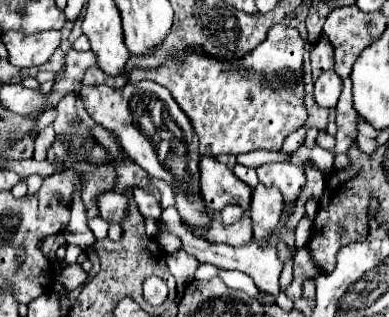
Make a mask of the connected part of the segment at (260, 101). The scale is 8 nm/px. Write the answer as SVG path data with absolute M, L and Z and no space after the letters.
M272 25L266 33L266 39L240 59L216 59L208 55L202 47L188 47L176 53L176 57L166 59L164 65L156 69L132 69L124 71L124 77L130 83L148 79L170 89L180 109L190 117L194 131L200 135L200 155L212 155L212 157L220 153L240 155L256 149L280 151L284 139L292 131L302 127L308 119L308 111L304 105L304 81L302 81L304 45L306 41L298 33L298 29L288 25Z

